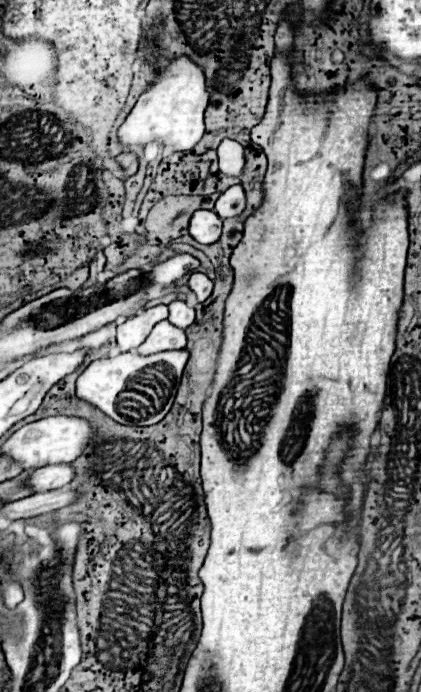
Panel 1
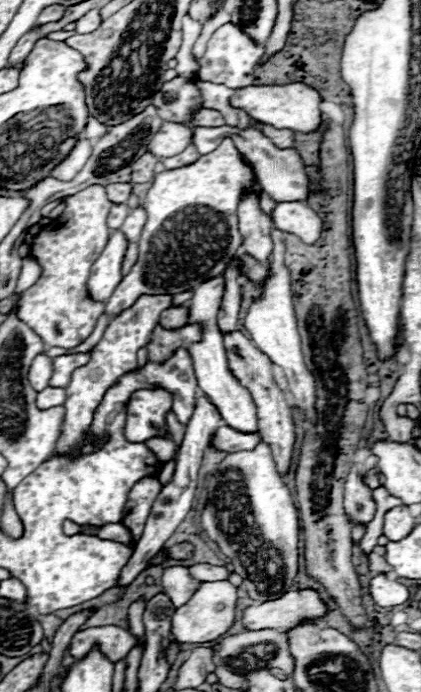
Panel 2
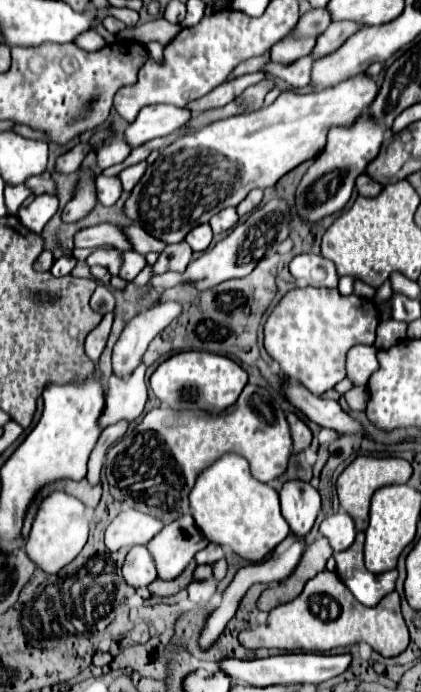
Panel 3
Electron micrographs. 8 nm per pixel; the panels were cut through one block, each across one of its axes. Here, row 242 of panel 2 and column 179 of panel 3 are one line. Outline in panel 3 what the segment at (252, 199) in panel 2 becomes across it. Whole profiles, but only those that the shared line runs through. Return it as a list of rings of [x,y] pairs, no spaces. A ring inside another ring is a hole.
[[[188,242],[168,244],[160,252],[156,264],[152,266],[152,276],[164,274],[164,272],[182,272],[190,260],[192,260],[192,248],[188,246]]]

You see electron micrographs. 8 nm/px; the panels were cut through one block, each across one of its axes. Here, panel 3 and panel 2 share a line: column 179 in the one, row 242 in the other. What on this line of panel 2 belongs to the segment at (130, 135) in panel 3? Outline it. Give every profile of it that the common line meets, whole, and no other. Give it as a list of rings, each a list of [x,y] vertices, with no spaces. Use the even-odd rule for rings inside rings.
[[[114,230],[108,238],[108,244],[100,258],[92,268],[92,276],[88,280],[88,292],[96,300],[108,300],[114,288],[122,280],[122,262],[126,256],[128,238],[122,230]]]

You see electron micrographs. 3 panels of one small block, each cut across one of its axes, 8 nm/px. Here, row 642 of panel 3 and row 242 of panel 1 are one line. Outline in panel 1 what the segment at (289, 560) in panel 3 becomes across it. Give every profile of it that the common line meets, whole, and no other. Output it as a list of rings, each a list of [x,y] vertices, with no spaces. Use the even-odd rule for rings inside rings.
[[[196,210],[192,214],[188,232],[200,244],[214,244],[220,238],[222,218],[214,210]]]

